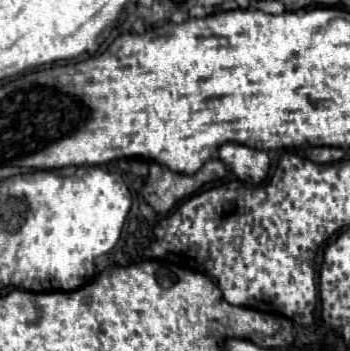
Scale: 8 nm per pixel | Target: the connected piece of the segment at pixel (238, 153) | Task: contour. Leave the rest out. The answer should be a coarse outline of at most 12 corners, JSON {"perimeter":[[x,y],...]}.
{"perimeter":[[224,143],[220,159],[246,185],[270,169],[264,151]]}

